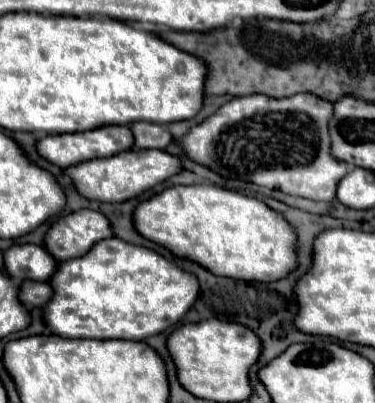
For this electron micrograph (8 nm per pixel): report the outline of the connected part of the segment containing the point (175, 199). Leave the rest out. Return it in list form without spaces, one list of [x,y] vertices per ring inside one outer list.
[[[173,186],[155,194],[135,208],[135,228],[151,242],[199,262],[215,276],[275,282],[297,268],[295,226],[265,202],[217,186]]]

